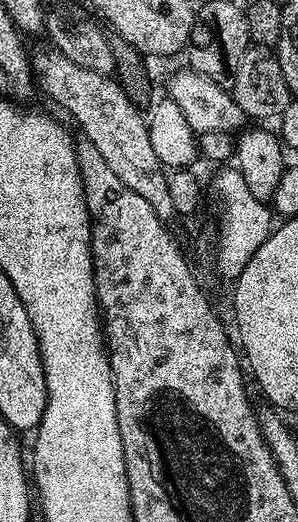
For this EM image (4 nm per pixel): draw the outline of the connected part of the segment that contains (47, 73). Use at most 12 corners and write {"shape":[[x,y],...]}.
{"shape":[[31,46],[35,84],[165,223],[145,114],[115,76]]}

